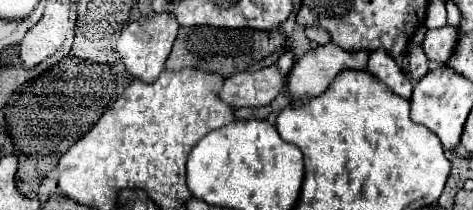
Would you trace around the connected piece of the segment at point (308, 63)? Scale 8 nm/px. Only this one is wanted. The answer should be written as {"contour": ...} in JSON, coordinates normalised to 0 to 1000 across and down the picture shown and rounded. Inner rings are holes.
{"contour":[[[687,210],[653,238],[645,267],[628,276],[615,352],[607,429],[615,467],[641,467],[641,457],[670,457],[691,429],[700,381],[721,343],[725,324],[751,324],[767,333],[776,324],[780,257],[772,238],[725,238],[712,210]]]}

